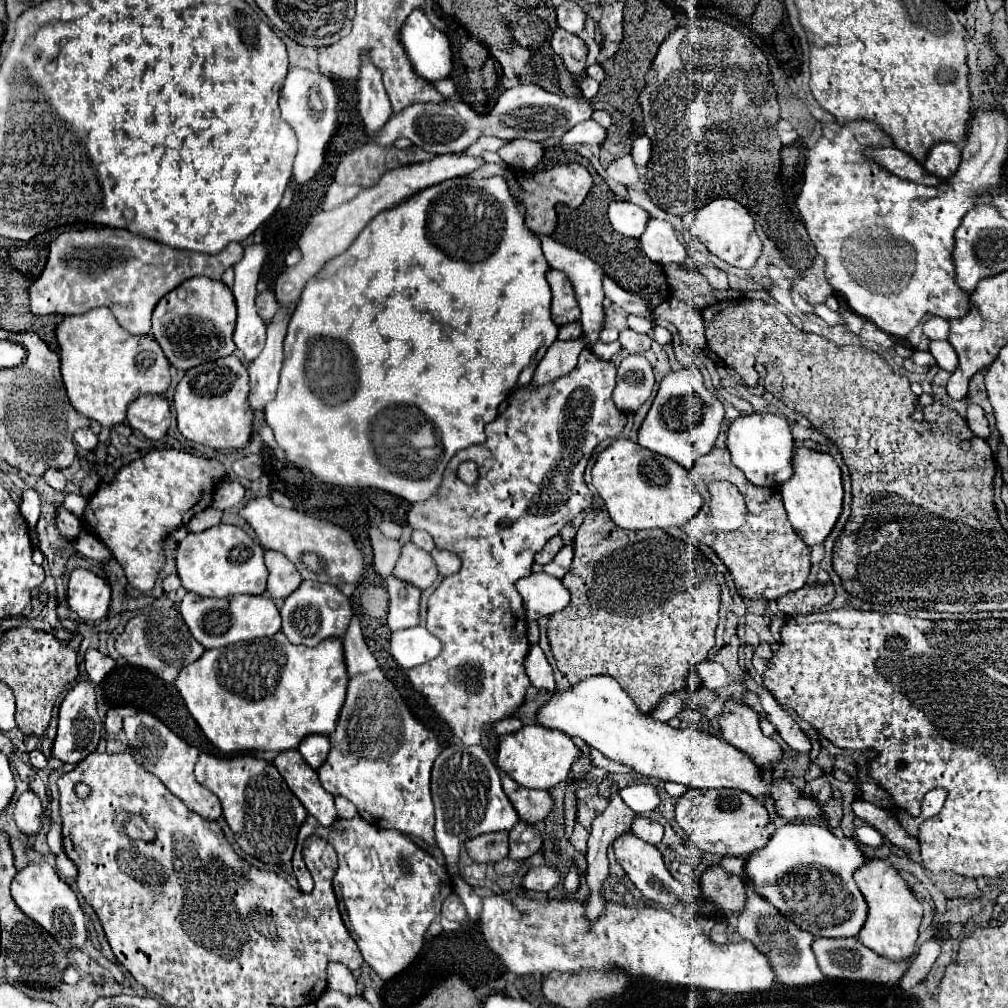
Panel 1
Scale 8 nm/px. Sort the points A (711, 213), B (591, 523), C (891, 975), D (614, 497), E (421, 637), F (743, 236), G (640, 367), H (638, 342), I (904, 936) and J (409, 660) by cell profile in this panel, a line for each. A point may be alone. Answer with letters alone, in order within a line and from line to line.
A F
B
C
D
E J
G
H
I

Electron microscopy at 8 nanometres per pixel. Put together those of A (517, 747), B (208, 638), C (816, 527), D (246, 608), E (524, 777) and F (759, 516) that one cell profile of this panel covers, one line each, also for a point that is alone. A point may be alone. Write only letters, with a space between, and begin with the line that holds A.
A E
B D
C
F

